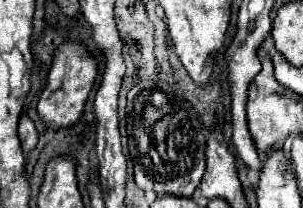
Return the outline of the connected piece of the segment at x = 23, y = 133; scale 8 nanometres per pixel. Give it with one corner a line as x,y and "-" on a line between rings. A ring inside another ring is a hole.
23,113
19,119
19,139
21,139
25,153
37,145
37,129
35,129
35,123
29,119
27,113

